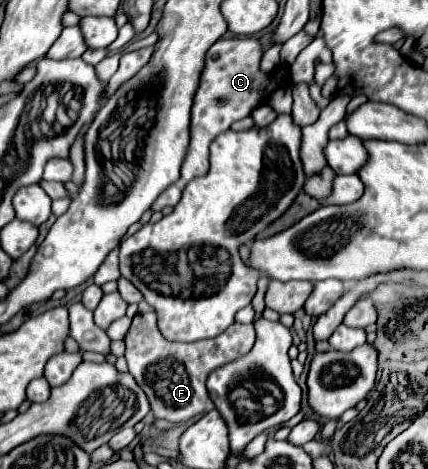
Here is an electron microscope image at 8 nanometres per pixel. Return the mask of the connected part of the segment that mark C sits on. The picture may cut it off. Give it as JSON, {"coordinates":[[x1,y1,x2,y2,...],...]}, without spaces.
{"coordinates":[[252,37,220,39,210,47,206,67,204,67,204,73,202,73,202,81,200,81,200,87,196,91,194,105,192,105,192,123,190,123,192,141,190,141,190,147,188,147,188,155,182,163,180,179,174,185,170,185,156,199,156,203,152,205,154,211,162,211,166,205,174,207,180,201,180,195,182,195,184,187,192,179,208,173,208,169,210,169,208,147,214,141,214,137,228,131,234,121,250,117,252,111,258,109,262,103,268,103,268,99,274,93,274,85,280,85,280,87,292,85,288,67,278,67,276,71,266,73,266,71,260,69,260,57,262,57,262,45,260,45,260,41,256,41]]}

